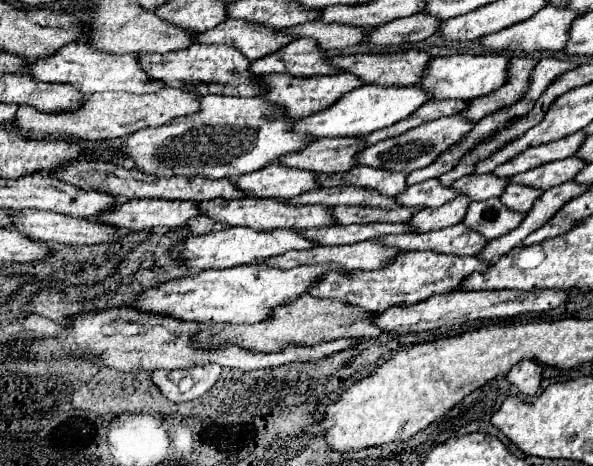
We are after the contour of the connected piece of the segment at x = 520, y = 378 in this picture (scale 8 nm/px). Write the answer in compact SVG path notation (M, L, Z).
M520 360L510 372L508 372L508 382L516 386L518 392L524 396L534 396L540 388L542 382L542 372L544 366L536 364L534 360Z

